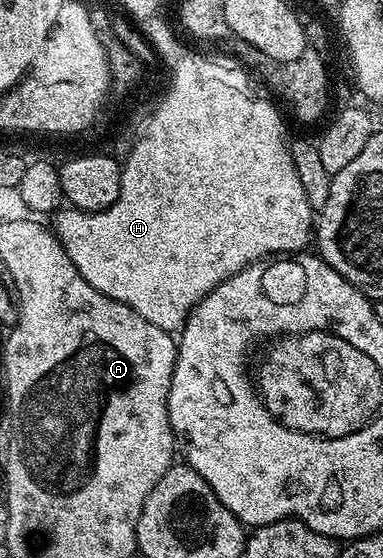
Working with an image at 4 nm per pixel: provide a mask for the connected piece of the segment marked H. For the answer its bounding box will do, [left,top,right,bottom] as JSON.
[52,78,316,334]

